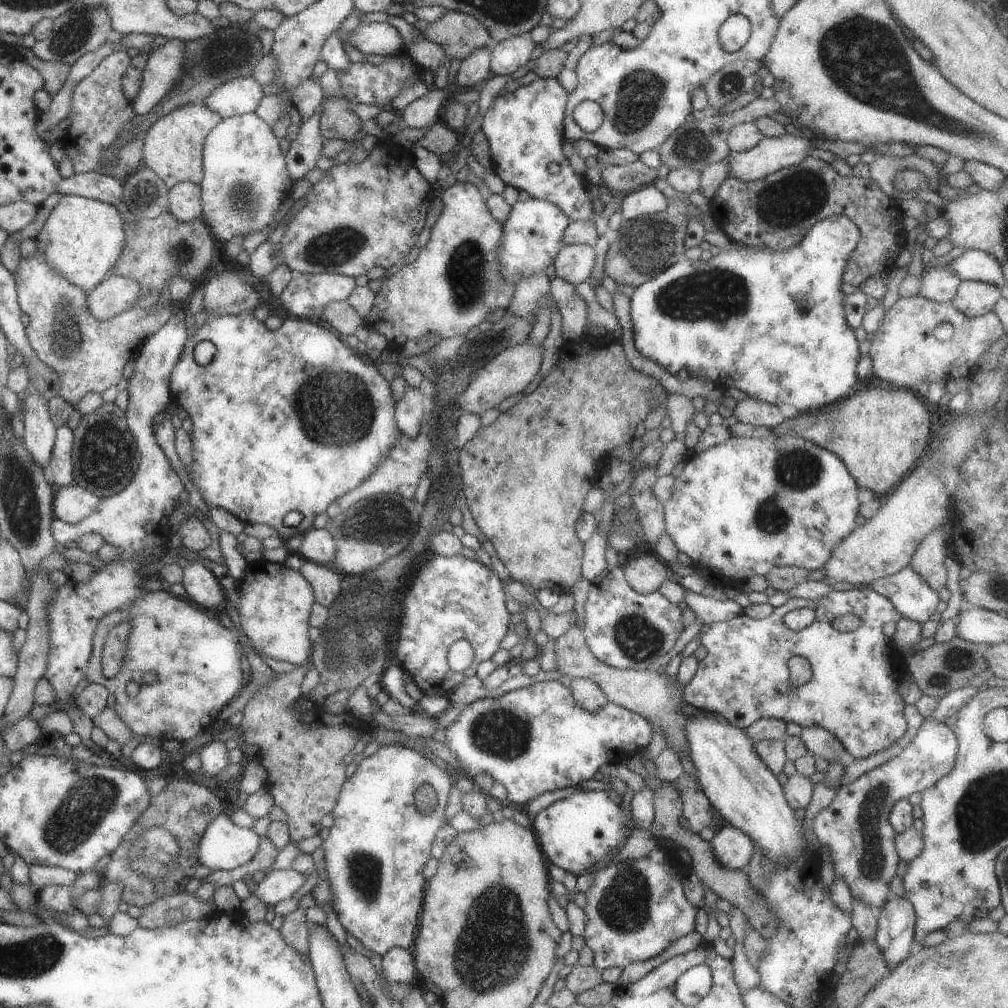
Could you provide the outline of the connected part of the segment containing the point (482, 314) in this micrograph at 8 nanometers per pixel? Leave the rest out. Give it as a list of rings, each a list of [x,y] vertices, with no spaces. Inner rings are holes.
[[[457,181],[452,186],[446,186],[446,190],[441,194],[442,199],[442,212],[439,218],[436,220],[436,223],[431,228],[431,233],[429,239],[426,241],[426,244],[419,250],[418,256],[413,260],[408,262],[408,266],[404,266],[402,270],[398,270],[396,274],[388,278],[383,278],[383,285],[380,290],[376,292],[376,298],[374,300],[374,306],[372,310],[370,310],[370,314],[368,314],[368,318],[364,318],[363,327],[368,330],[368,332],[378,332],[382,334],[388,345],[394,344],[397,342],[398,344],[404,344],[409,340],[420,340],[422,336],[426,336],[428,332],[434,332],[434,334],[438,334],[440,336],[440,340],[444,340],[444,338],[450,338],[451,336],[460,336],[466,335],[469,330],[472,330],[474,326],[479,326],[482,324],[484,320],[487,318],[489,314],[492,314],[496,311],[496,309],[506,310],[514,297],[514,291],[516,290],[516,286],[512,286],[512,284],[506,284],[504,282],[504,278],[500,276],[500,272],[498,272],[498,244],[500,244],[500,238],[502,238],[503,233],[503,224],[500,222],[496,222],[488,207],[486,206],[485,200],[482,197],[482,194],[478,188],[472,184],[470,181],[460,182]]]

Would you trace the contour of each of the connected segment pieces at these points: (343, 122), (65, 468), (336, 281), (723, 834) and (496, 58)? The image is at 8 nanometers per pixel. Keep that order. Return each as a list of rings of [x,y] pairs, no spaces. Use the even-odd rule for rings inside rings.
[[[332,96],[325,101],[319,120],[324,140],[332,138],[354,140],[358,137],[358,133],[362,131],[362,120],[356,116],[351,107],[344,97]]]
[[[66,424],[58,427],[55,432],[55,442],[52,449],[52,458],[47,466],[46,474],[55,488],[64,488],[74,483],[72,478],[72,449],[74,446],[74,434]]]
[[[297,272],[278,297],[281,306],[294,318],[306,320],[322,316],[330,302],[345,301],[356,288],[356,280],[338,273]]]
[[[721,827],[710,840],[710,850],[716,860],[728,870],[738,870],[746,866],[754,852],[754,845],[749,836],[737,828]]]
[[[529,32],[493,44],[493,50],[490,52],[492,76],[514,74],[518,68],[530,61],[536,45]]]

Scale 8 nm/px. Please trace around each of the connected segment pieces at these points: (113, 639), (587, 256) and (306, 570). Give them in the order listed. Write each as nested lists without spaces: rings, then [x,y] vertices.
[[[121,622],[109,631],[101,658],[104,677],[114,678],[116,672],[120,670],[128,646],[128,632],[130,622]]]
[[[563,245],[553,260],[556,276],[570,284],[589,281],[595,258],[594,247],[590,245]]]
[[[304,559],[300,574],[314,589],[315,602],[322,606],[332,606],[342,590],[342,575],[333,567]]]

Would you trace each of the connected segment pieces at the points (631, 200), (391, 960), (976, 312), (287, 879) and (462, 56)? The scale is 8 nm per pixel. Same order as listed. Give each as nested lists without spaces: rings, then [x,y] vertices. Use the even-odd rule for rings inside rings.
[[[654,184],[642,186],[638,190],[620,196],[620,211],[625,219],[630,217],[642,217],[649,214],[658,214],[666,211],[669,203],[667,197]]]
[[[390,948],[382,957],[382,973],[389,984],[413,984],[419,979],[412,950]]]
[[[964,280],[951,300],[951,305],[966,318],[978,318],[992,311],[1000,297],[1001,288],[993,284]]]
[[[291,867],[268,871],[263,880],[258,882],[253,894],[266,905],[275,905],[280,900],[292,898],[294,893],[300,890],[305,879],[306,875],[293,870]]]
[[[448,11],[436,22],[429,22],[421,35],[442,46],[452,60],[466,60],[474,50],[492,43],[483,23],[460,11]]]

